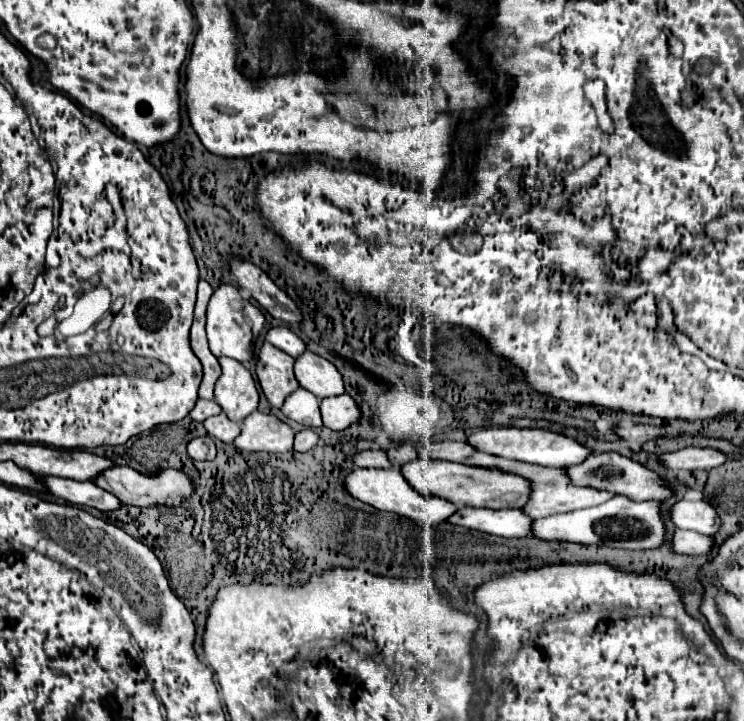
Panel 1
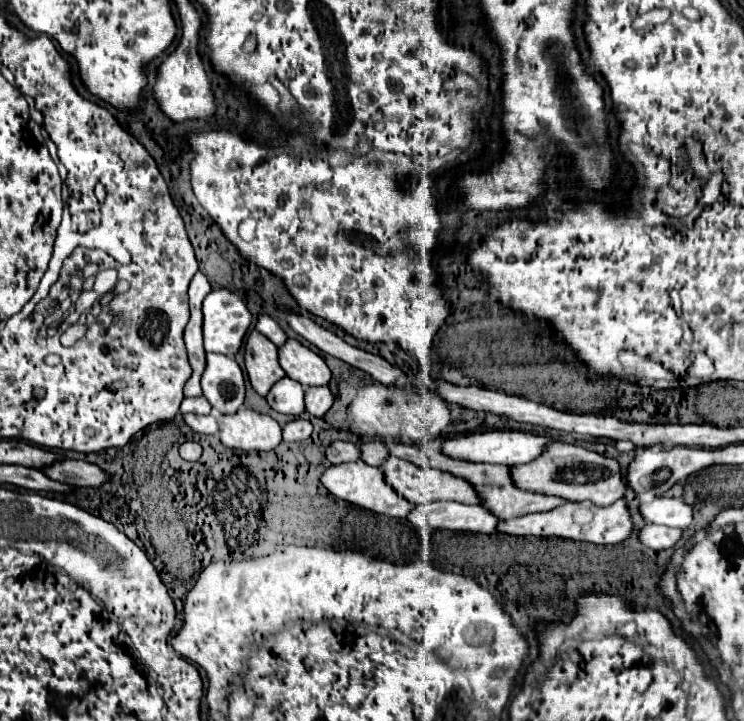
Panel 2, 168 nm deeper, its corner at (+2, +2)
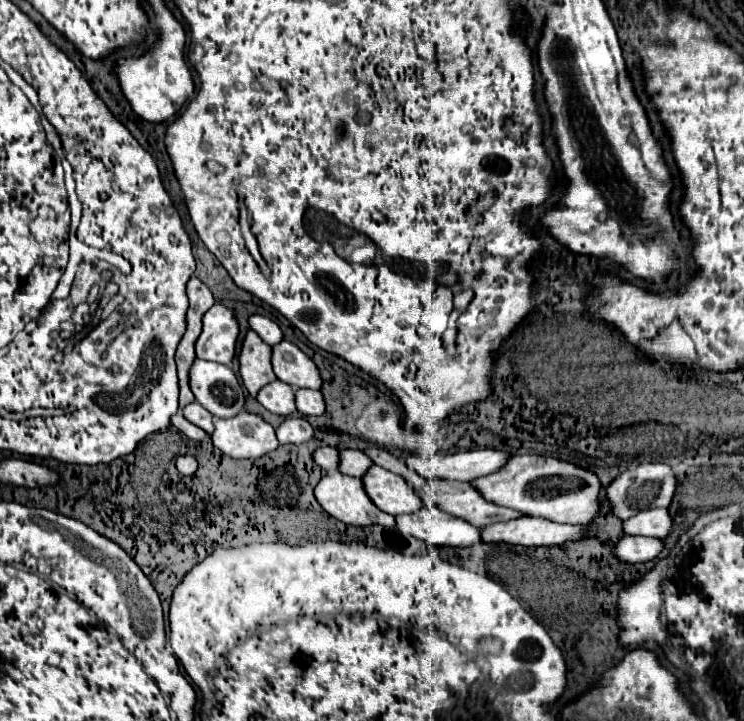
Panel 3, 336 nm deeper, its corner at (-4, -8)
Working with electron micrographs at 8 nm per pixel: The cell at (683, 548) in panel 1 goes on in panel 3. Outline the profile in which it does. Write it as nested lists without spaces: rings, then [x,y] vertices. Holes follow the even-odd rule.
[[[621,536],[613,546],[615,558],[621,562],[649,562],[659,556],[663,550],[663,542],[659,538],[643,538],[643,536]]]

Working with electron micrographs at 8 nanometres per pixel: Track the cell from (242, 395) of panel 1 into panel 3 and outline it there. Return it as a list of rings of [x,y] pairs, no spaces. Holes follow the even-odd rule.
[[[195,360],[189,370],[189,386],[203,408],[217,418],[231,418],[243,410],[245,392],[231,368]]]

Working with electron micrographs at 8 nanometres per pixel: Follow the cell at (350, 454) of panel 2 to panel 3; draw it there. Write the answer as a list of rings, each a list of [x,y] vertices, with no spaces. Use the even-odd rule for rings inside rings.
[[[323,446],[323,448],[317,448],[311,456],[313,456],[315,464],[321,466],[323,470],[327,470],[327,472],[335,472],[335,460],[339,460],[339,450],[337,450],[337,448]]]

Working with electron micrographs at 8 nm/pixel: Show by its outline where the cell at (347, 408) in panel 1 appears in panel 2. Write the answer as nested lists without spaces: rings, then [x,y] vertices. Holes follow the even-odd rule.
[[[319,386],[319,388],[309,388],[305,394],[305,406],[307,406],[307,414],[317,416],[317,418],[325,418],[325,414],[331,410],[335,398],[333,392],[327,386]]]

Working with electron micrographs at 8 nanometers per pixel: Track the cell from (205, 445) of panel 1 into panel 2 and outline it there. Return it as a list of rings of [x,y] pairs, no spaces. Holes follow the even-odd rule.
[[[183,442],[179,448],[179,454],[183,460],[199,460],[203,454],[203,448],[199,442]]]

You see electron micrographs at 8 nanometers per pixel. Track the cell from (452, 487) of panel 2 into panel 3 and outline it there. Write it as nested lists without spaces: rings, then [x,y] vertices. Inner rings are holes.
[[[371,466],[363,474],[361,482],[373,504],[391,516],[411,514],[423,506],[419,504],[419,496],[407,488],[407,482],[393,472],[387,472],[385,468]]]

